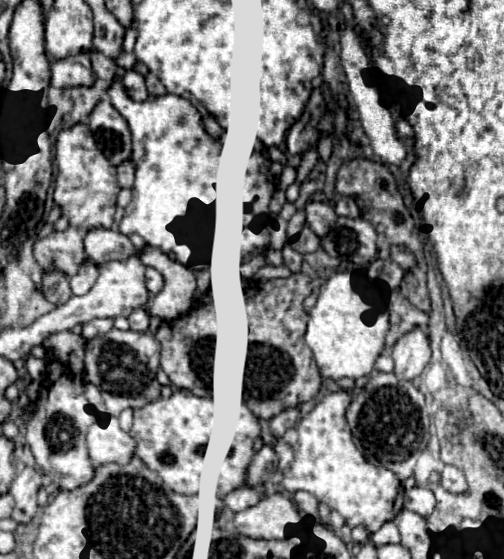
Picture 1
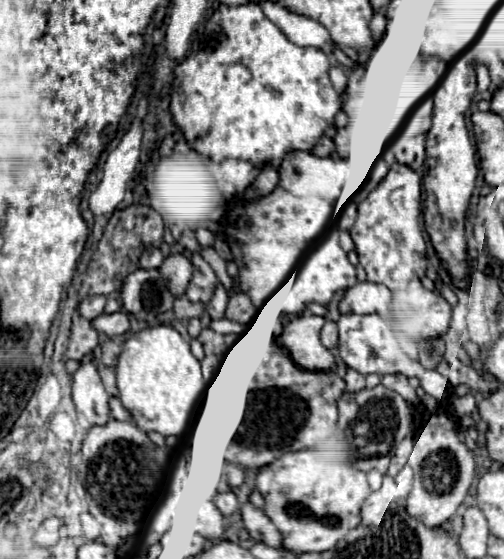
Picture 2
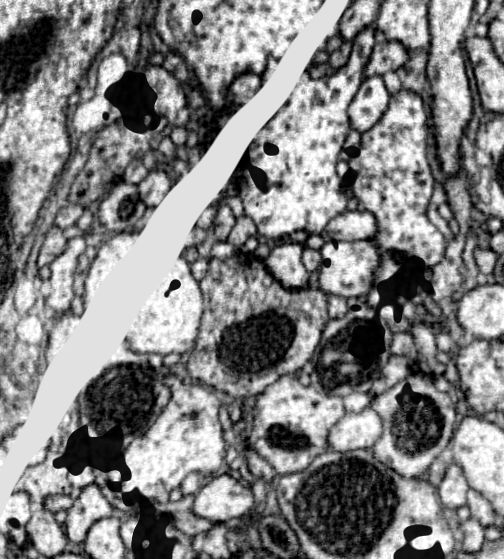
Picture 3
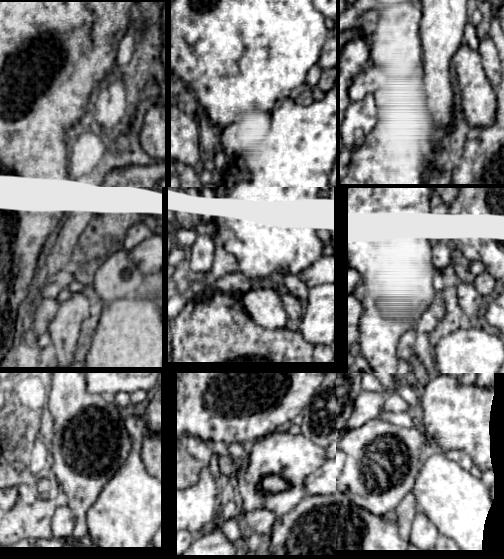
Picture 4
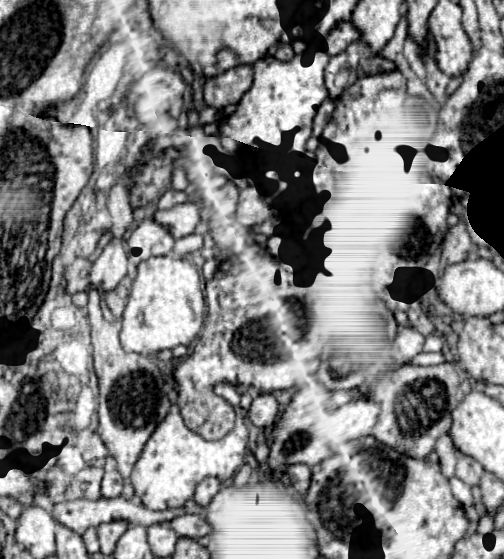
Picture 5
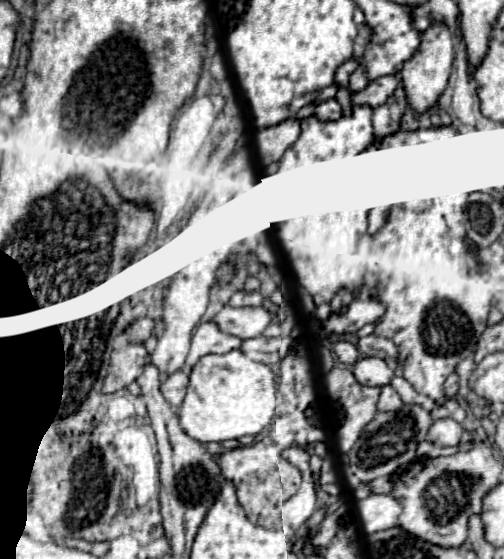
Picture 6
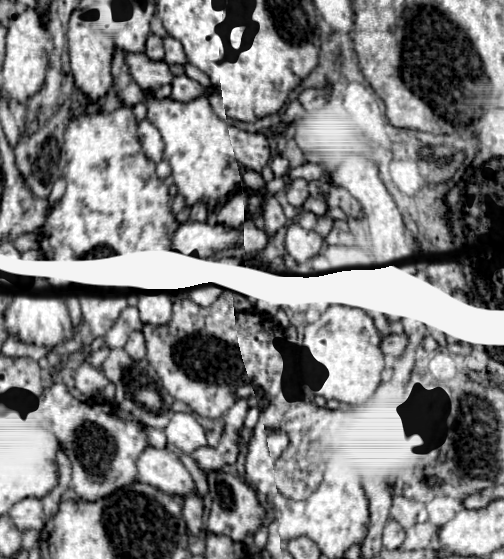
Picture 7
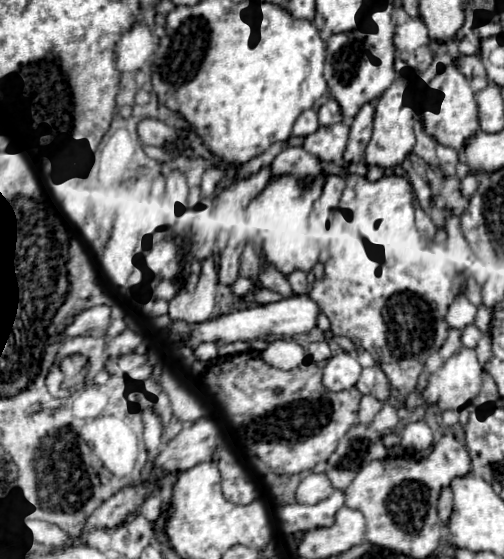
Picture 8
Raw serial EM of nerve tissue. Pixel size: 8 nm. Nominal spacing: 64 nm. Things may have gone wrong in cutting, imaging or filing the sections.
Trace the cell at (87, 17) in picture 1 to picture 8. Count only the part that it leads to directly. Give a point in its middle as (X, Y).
(392, 140)

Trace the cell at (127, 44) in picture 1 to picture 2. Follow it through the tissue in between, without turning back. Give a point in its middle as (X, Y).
(339, 77)

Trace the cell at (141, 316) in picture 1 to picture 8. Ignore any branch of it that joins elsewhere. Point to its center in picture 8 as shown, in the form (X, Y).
(370, 407)

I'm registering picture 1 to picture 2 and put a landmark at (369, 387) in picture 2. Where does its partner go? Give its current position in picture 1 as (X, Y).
(124, 331)

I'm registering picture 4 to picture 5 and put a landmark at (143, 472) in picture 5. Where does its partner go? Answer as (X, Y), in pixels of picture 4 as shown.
(96, 515)

